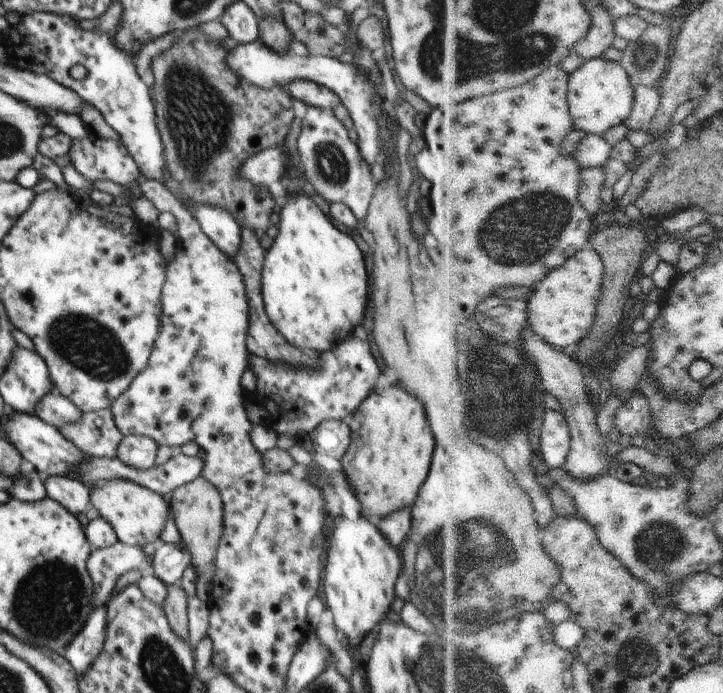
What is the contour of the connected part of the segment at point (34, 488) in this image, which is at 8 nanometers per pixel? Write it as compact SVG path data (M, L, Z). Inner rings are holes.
M23 460L21 470L17 474L14 486L10 488L10 495L22 502L38 502L47 498L43 476L38 473L31 462Z

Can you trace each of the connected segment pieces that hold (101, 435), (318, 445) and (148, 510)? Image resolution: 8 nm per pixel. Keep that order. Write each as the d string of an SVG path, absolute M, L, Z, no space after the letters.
M111 409L84 412L78 422L58 428L80 452L89 457L116 457L123 434L116 426Z
M324 420L310 432L314 452L341 459L352 442L351 430L342 420Z
M104 480L91 486L90 507L96 508L99 515L112 525L118 541L136 547L146 544L159 544L160 536L166 520L168 520L168 504L165 498L134 480Z

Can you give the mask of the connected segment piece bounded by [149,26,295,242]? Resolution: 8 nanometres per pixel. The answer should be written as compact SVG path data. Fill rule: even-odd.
M198 26L182 32L174 32L174 44L160 56L156 56L150 64L154 81L149 87L156 115L156 126L162 139L164 149L164 185L172 194L187 207L190 204L208 204L228 210L238 226L252 230L258 240L269 239L267 230L270 216L275 207L275 200L263 185L254 184L240 176L240 166L246 158L285 144L287 134L293 122L294 109L290 94L280 84L276 88L262 88L250 84L246 78L240 78L236 72L226 66L226 49L220 40L216 40Z

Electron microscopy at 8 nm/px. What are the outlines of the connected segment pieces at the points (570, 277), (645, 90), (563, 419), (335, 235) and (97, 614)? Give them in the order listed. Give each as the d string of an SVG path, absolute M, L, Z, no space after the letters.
M586 248L575 254L563 267L548 274L539 282L538 290L529 301L532 328L558 350L573 352L596 324L606 272L607 264L603 256L594 249Z
M638 86L634 112L626 125L632 130L648 132L663 100L661 86Z
M546 410L540 436L540 450L550 468L564 469L572 452L572 427L567 414Z
M309 189L302 194L288 194L288 202L280 210L278 236L273 238L272 246L265 251L262 298L268 318L286 342L319 355L326 350L334 350L338 342L348 338L348 332L352 332L352 328L364 316L368 274L362 260L364 256L356 242L330 222L330 218L312 201L310 195Z
M106 602L106 604L103 604L101 607L95 608L92 611L92 614L90 614L90 616L88 617L88 620L86 621L86 624L84 625L84 628L82 628L82 630L80 630L80 632L78 632L78 634L76 634L76 636L74 636L74 638L72 638L72 640L70 640L70 642L68 642L68 644L66 644L66 646L64 646L64 649L62 650L62 654L66 657L66 660L68 660L68 662L70 662L70 664L72 664L72 668L74 668L74 670L76 670L76 674L77 676L82 676L82 674L86 674L86 670L88 670L88 666L90 666L90 664L92 664L92 662L94 662L94 660L96 660L96 658L98 658L98 654L100 654L100 652L102 652L102 646L104 646L104 638L106 638L106 626L108 624L108 620L106 620L106 612L107 612L107 604L109 603Z

